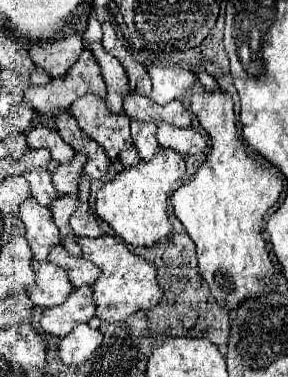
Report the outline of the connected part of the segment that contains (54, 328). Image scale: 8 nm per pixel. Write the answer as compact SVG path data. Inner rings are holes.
M91 287L75 289L69 299L59 307L49 307L41 315L41 329L49 335L69 335L75 323L87 323L95 317L95 301Z

